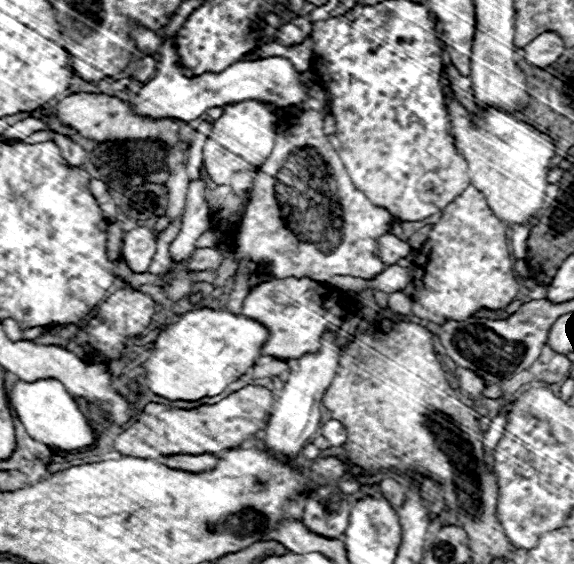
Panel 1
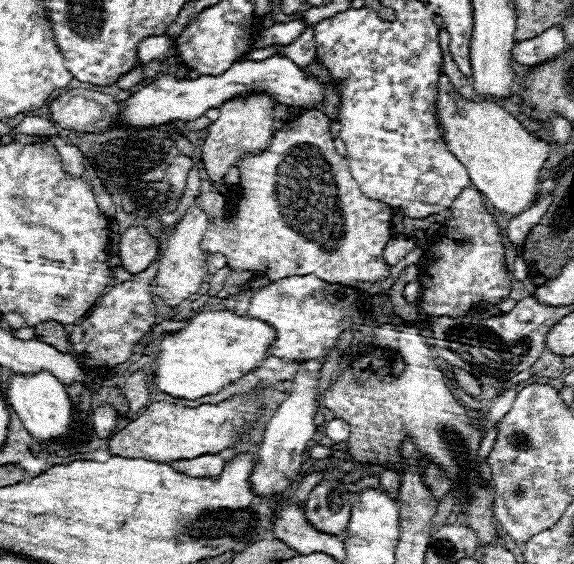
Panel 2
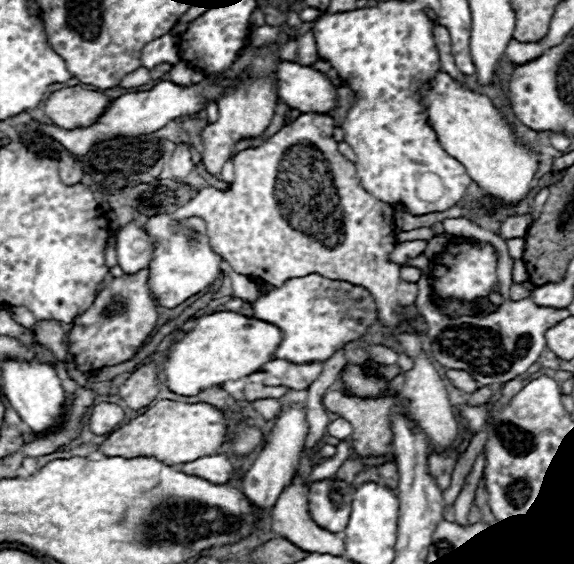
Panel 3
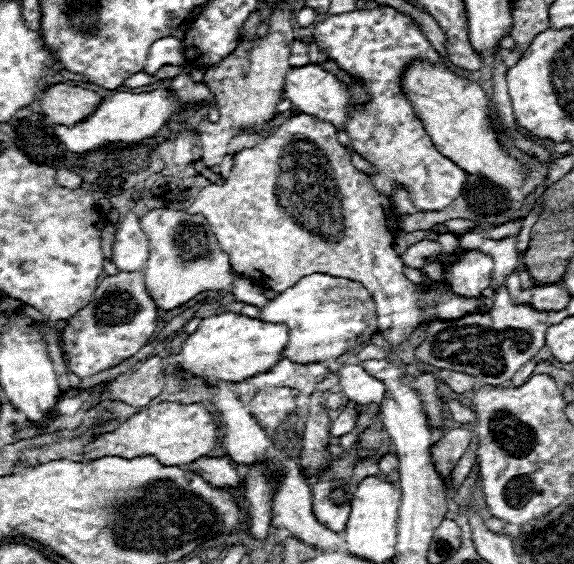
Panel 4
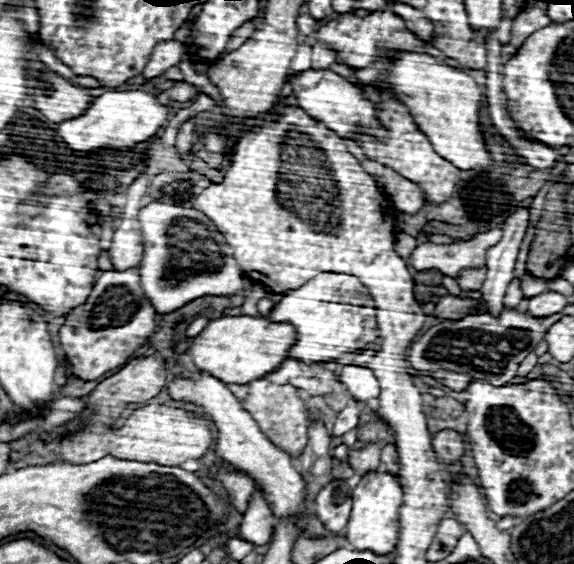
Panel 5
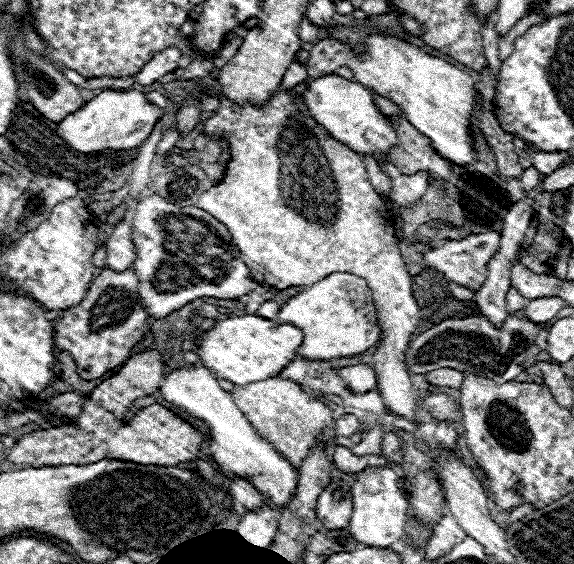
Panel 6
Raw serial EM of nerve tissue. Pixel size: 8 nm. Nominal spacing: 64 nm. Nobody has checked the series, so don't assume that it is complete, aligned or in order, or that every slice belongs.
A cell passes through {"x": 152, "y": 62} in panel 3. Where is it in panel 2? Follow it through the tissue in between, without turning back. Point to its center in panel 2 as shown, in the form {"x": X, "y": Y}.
{"x": 155, "y": 48}

